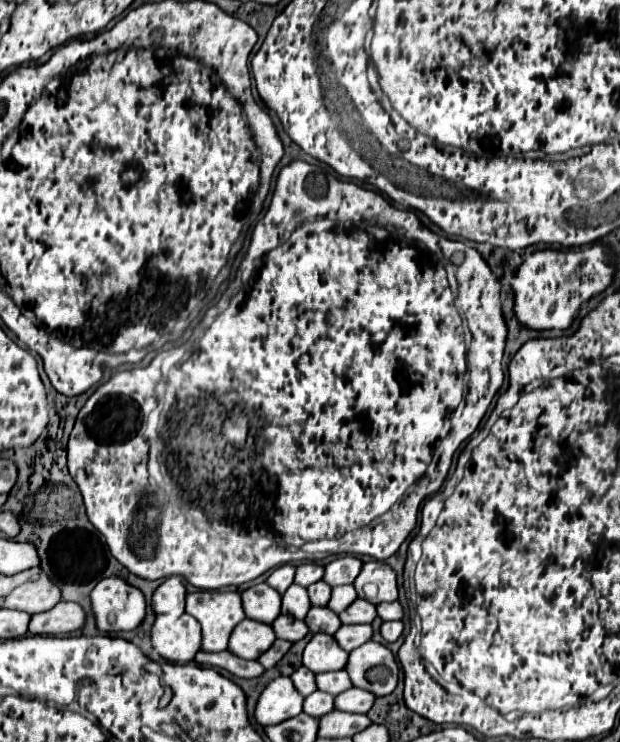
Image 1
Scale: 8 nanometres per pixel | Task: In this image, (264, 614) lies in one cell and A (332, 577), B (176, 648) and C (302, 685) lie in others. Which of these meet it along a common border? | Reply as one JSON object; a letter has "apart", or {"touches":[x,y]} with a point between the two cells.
{"A":"apart","B":"apart","C":"apart"}

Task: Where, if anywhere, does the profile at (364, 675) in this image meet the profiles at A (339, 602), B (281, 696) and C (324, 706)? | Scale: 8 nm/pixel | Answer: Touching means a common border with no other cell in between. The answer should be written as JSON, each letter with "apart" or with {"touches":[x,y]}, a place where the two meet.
{"A":"apart","B":"apart","C":"apart"}

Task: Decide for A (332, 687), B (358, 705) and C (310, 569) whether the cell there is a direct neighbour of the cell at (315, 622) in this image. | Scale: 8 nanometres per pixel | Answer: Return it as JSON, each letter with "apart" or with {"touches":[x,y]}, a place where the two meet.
{"A":"apart","B":"apart","C":"apart"}

